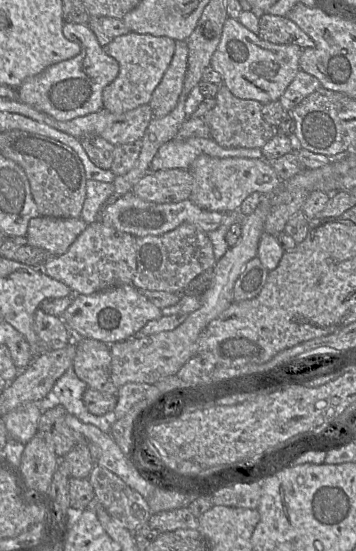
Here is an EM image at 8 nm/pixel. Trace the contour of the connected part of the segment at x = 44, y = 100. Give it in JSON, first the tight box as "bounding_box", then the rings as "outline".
{"bounding_box":[17,22,119,121],"outline":[[[65,22],[62,32],[67,40],[79,44],[80,53],[27,78],[17,88],[17,92],[24,103],[36,110],[44,112],[58,121],[70,121],[103,108],[103,89],[118,76],[119,64],[105,53],[88,24]]]}

